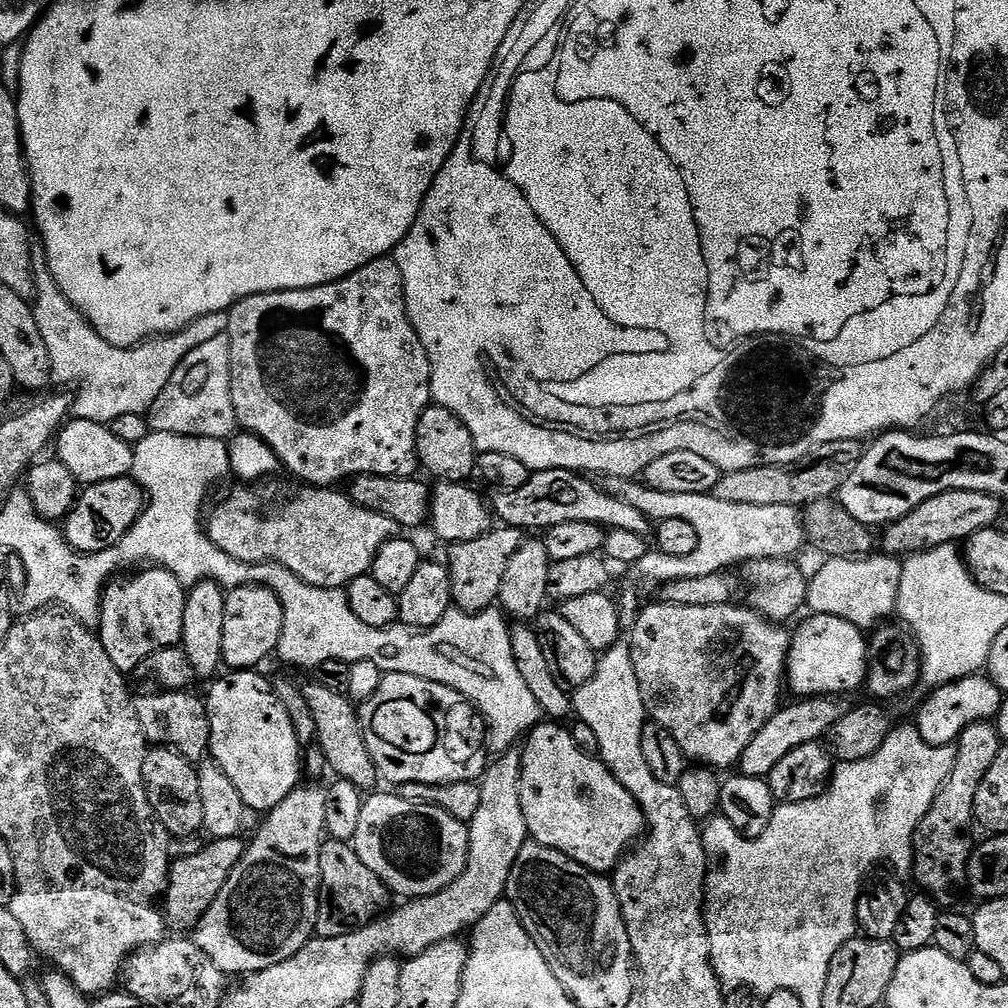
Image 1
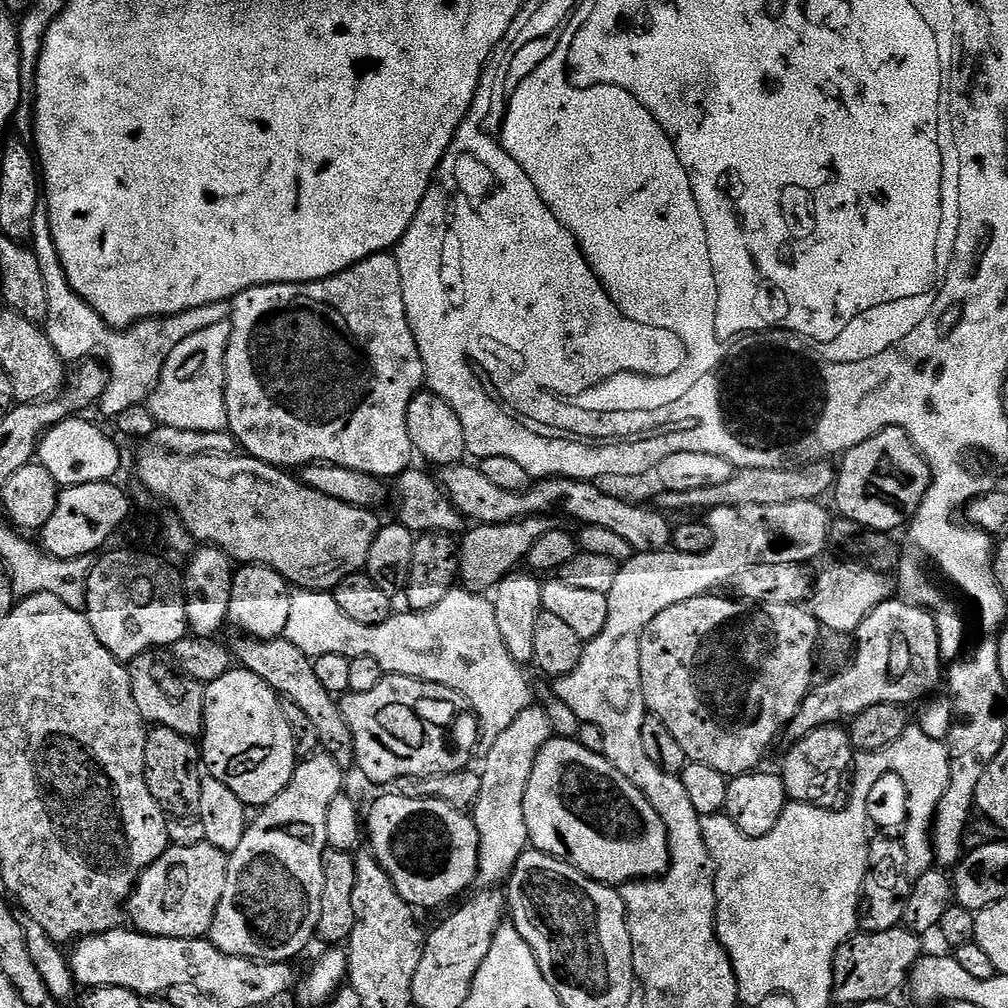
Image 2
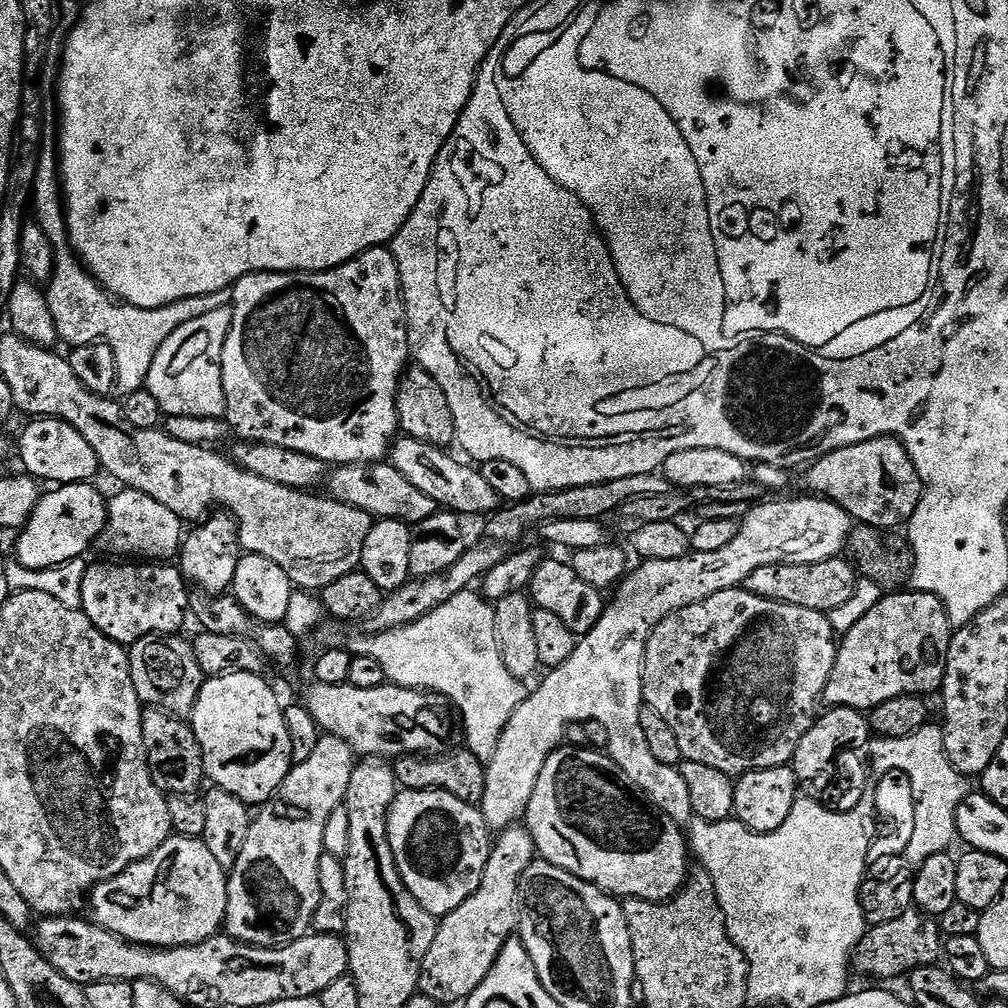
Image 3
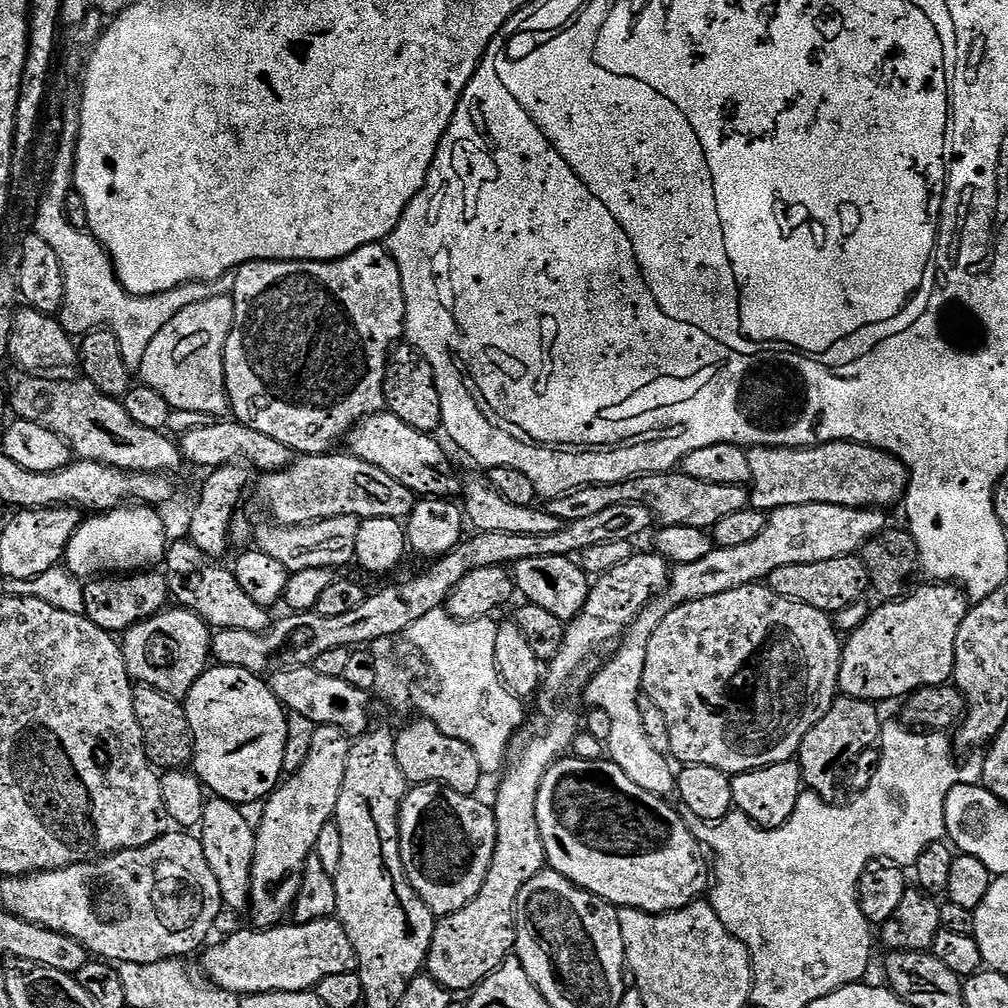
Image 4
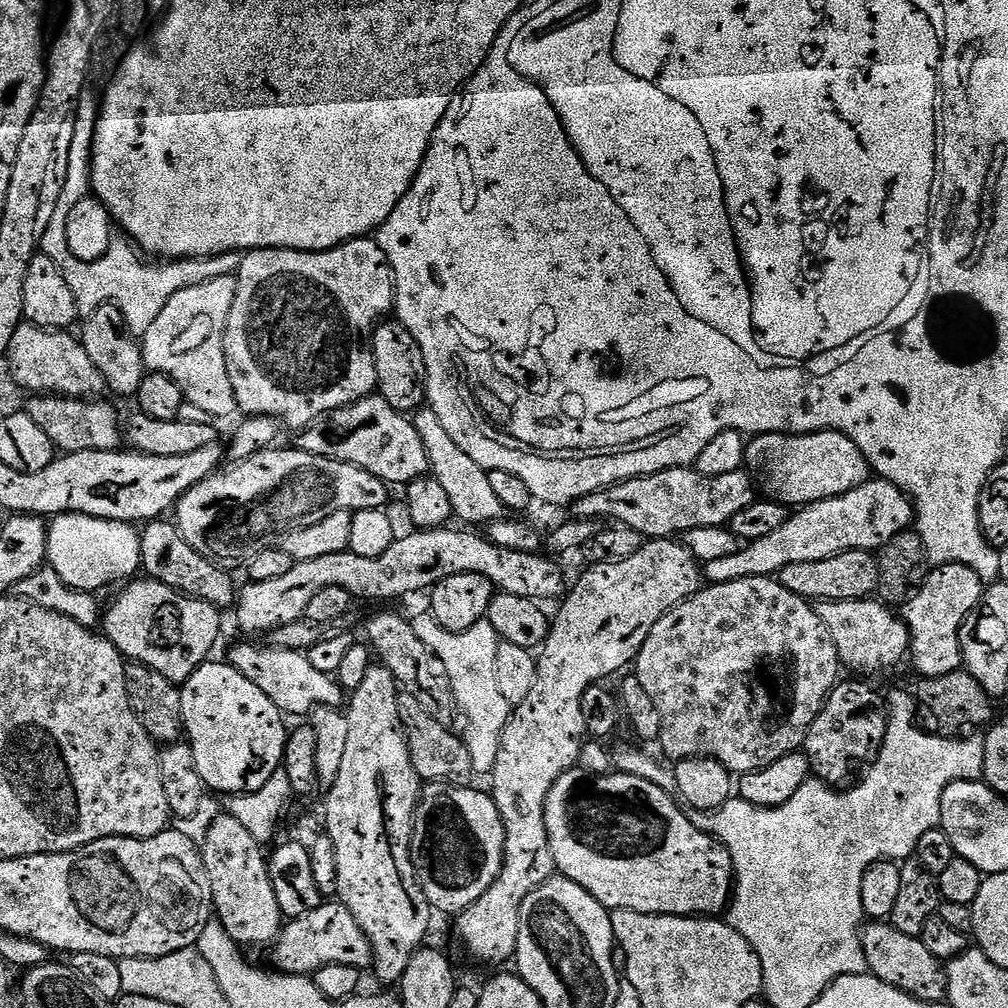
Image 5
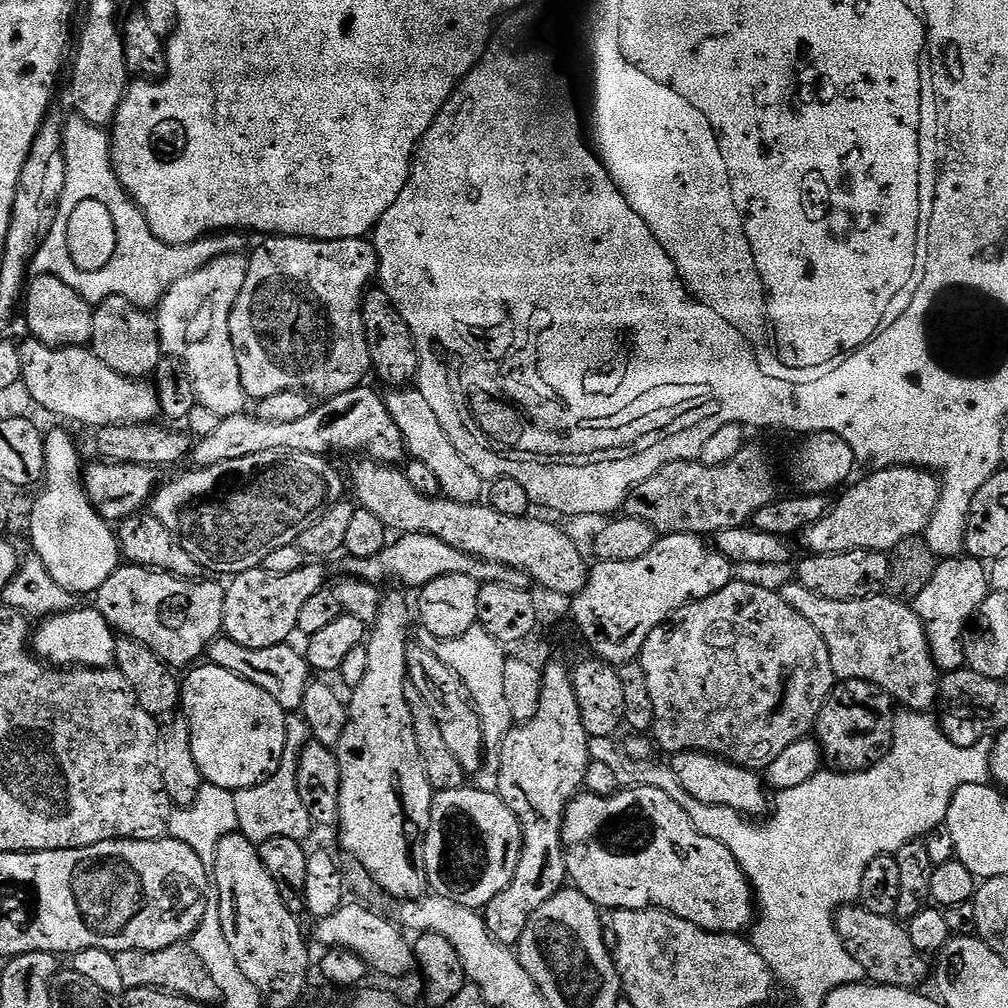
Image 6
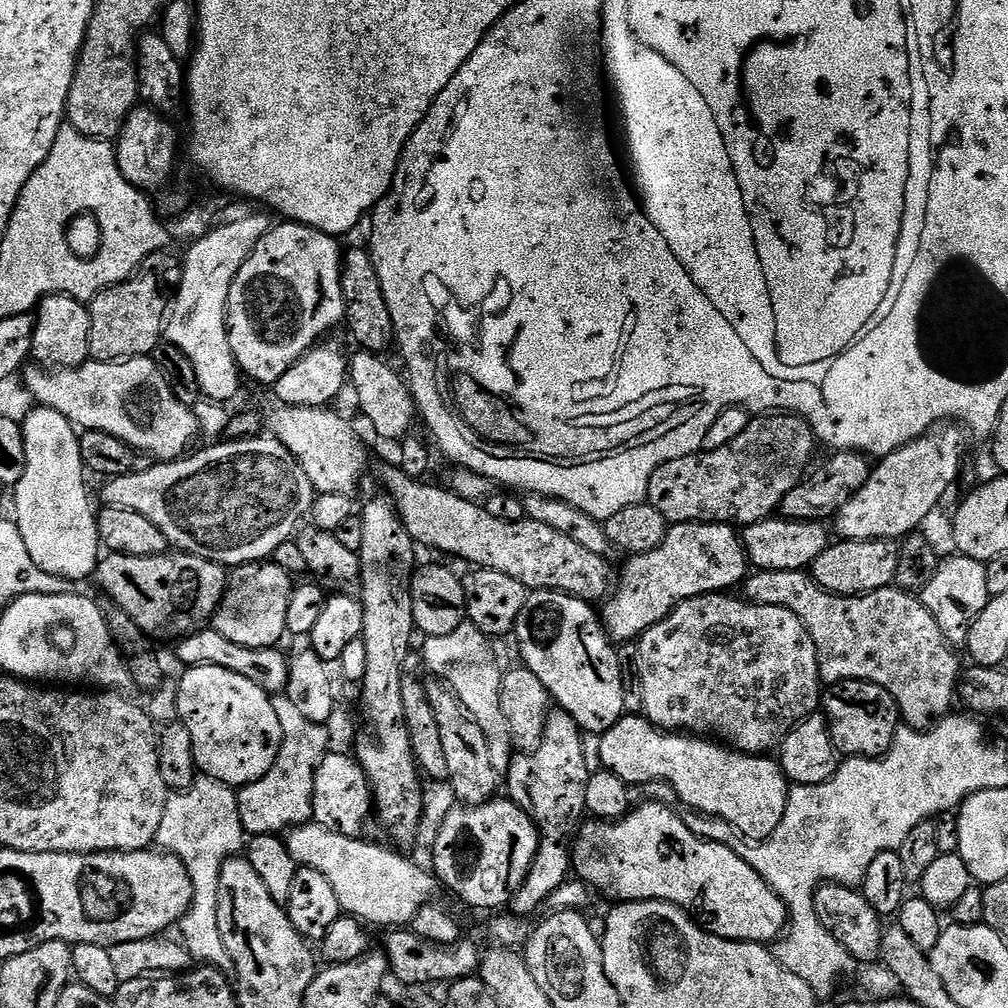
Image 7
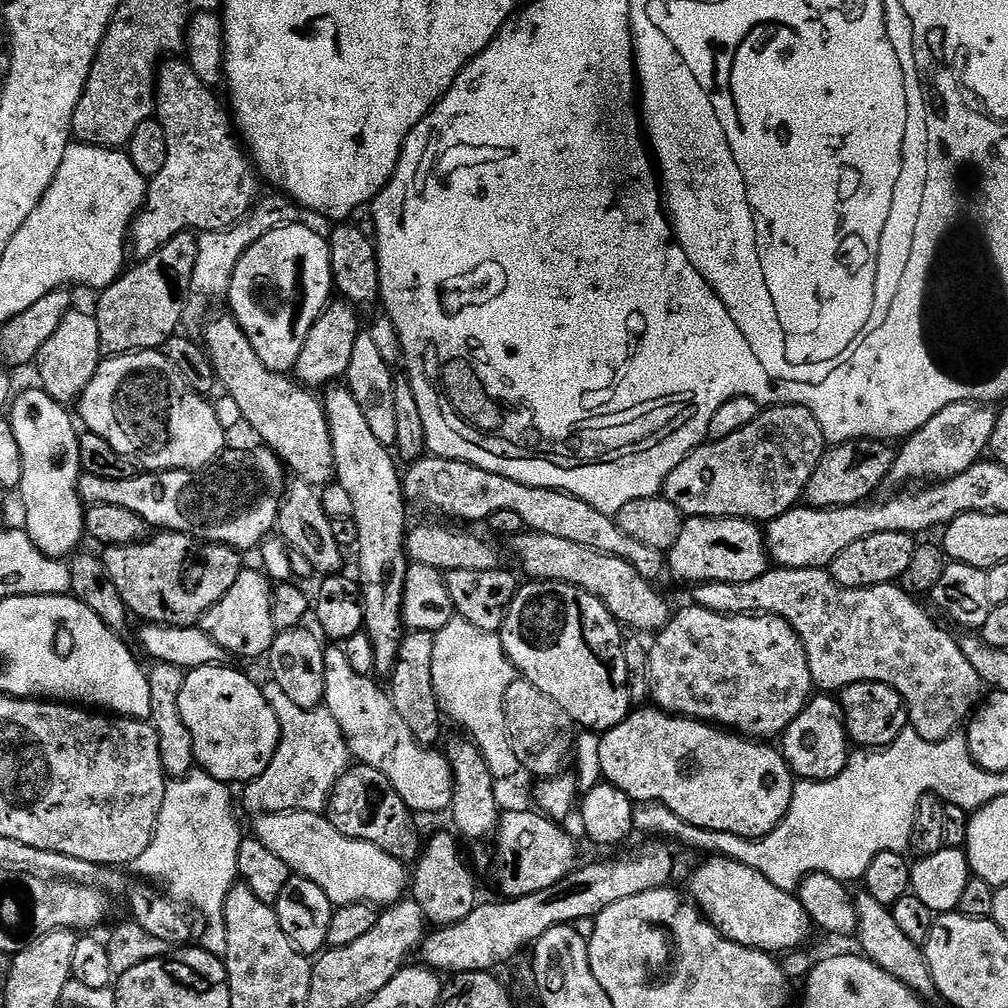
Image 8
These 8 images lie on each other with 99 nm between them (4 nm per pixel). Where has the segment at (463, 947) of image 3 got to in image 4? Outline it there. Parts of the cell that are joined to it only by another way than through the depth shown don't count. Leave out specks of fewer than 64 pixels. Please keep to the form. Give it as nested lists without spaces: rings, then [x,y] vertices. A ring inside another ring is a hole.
[[[548,704],[544,708],[544,717],[536,726],[536,733],[521,746],[520,749],[515,749],[514,755],[511,757],[510,763],[507,765],[506,771],[503,773],[502,779],[499,781],[500,789],[496,792],[496,804],[494,803],[494,811],[496,814],[496,845],[494,846],[494,858],[490,862],[490,870],[486,874],[486,882],[482,886],[482,890],[478,890],[478,894],[473,898],[469,904],[462,906],[462,910],[451,912],[449,916],[442,916],[437,919],[436,929],[434,930],[434,938],[430,942],[430,950],[428,951],[428,959],[426,961],[426,972],[434,978],[434,982],[438,982],[450,994],[457,994],[456,992],[464,992],[463,994],[471,993],[482,981],[492,972],[497,972],[500,965],[505,960],[513,955],[516,946],[516,899],[522,890],[522,886],[526,886],[526,882],[530,882],[530,878],[534,878],[540,872],[545,871],[546,861],[544,858],[544,847],[542,846],[542,834],[538,830],[538,822],[536,821],[536,803],[538,802],[538,790],[542,778],[546,774],[546,770],[550,770],[550,766],[555,764],[557,760],[561,759],[571,749],[574,738],[578,733],[578,716],[571,712],[568,708],[555,708],[554,705]]]

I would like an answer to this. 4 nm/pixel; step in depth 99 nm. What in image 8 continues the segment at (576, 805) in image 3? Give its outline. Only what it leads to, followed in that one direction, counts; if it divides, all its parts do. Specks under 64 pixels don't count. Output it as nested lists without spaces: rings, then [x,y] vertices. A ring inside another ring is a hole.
[[[715,854],[705,860],[708,860],[705,864],[695,865],[687,881],[687,891],[704,916],[727,940],[759,952],[777,954],[798,947],[807,938],[810,921],[799,895],[774,886],[770,878],[737,860]]]

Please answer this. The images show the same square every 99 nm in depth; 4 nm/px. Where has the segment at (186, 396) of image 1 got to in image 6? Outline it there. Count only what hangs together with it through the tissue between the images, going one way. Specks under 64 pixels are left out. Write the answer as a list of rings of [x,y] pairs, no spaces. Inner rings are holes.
[[[219,256],[206,266],[178,278],[174,286],[160,299],[158,311],[155,313],[156,329],[160,332],[161,349],[171,359],[182,362],[194,382],[196,399],[201,409],[213,412],[213,417],[238,416],[245,411],[244,387],[238,370],[238,358],[234,358],[234,346],[230,342],[230,314],[248,273],[248,256]]]

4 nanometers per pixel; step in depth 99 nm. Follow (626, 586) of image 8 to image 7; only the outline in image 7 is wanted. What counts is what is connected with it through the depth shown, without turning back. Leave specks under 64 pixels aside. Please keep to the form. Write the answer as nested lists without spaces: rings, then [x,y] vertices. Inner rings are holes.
[[[398,466],[386,469],[384,480],[388,483],[387,495],[396,505],[396,512],[417,545],[424,547],[425,544],[436,552],[457,556],[458,559],[472,564],[468,566],[475,566],[477,569],[489,568],[498,570],[498,574],[510,574],[510,578],[518,578],[518,582],[522,582],[522,586],[526,586],[529,590],[565,592],[589,602],[597,602],[596,600],[604,602],[609,599],[614,588],[614,568],[612,572],[605,557],[593,554],[591,550],[585,550],[581,544],[574,542],[574,538],[558,534],[558,530],[550,530],[550,526],[537,520],[493,518],[483,503],[470,502],[447,487],[444,489],[436,484],[424,484],[428,482],[415,476],[408,476]]]

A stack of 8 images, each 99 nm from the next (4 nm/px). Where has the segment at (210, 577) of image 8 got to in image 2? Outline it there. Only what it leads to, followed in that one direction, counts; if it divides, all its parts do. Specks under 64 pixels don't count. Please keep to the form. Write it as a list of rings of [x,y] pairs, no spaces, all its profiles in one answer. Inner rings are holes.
[[[155,651],[144,652],[127,665],[130,682],[134,690],[134,702],[138,702],[138,714],[149,725],[174,730],[189,738],[200,738],[204,734],[205,685],[192,676],[181,672],[175,663],[163,660]]]

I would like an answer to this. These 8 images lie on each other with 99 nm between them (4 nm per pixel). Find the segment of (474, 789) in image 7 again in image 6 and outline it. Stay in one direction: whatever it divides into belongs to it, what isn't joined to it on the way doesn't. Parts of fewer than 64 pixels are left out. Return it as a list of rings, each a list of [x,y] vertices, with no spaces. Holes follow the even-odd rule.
[[[412,646],[408,650],[406,680],[414,686],[414,690],[418,690],[418,694],[422,694],[422,702],[426,702],[430,714],[434,714],[434,722],[438,722],[438,730],[442,730],[442,738],[446,741],[446,746],[453,752],[454,759],[458,762],[458,766],[462,766],[464,773],[472,774],[479,768],[483,769],[486,757],[480,715],[472,705],[466,686],[454,674],[454,670],[450,670],[450,666],[442,662],[442,658],[430,654],[430,650]]]

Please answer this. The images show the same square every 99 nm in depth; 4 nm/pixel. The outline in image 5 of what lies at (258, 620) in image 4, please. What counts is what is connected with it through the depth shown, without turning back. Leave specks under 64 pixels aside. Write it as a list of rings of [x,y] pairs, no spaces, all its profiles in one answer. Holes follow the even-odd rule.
[[[161,518],[143,525],[140,532],[140,563],[151,579],[170,586],[175,592],[192,596],[195,600],[205,600],[215,608],[231,609],[238,599],[238,584],[224,573],[227,571],[214,561],[202,558],[202,554],[198,554],[194,546],[182,538],[175,523],[167,519]]]

